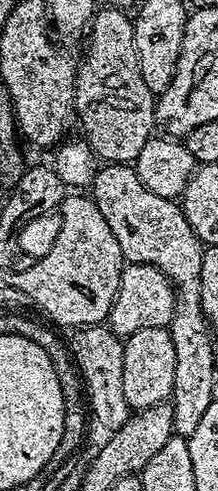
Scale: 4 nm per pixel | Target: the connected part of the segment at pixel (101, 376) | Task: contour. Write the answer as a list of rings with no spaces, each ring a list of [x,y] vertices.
[[[110,325],[85,326],[74,331],[69,338],[71,356],[79,367],[79,375],[83,377],[85,397],[93,411],[93,418],[104,422],[108,431],[114,432],[125,424],[128,415],[123,412],[127,401],[123,395],[123,369],[125,368],[124,339],[114,334]]]

